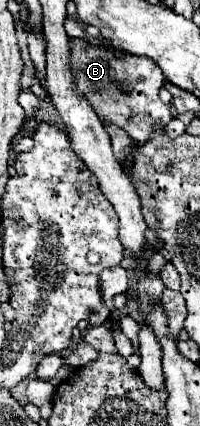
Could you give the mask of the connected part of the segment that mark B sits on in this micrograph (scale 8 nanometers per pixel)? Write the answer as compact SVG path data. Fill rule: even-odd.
M69 39L71 43L71 71L75 71L75 83L83 91L85 99L91 103L95 113L103 123L115 123L129 133L131 139L143 143L151 137L153 123L167 125L171 121L169 107L159 99L159 89L165 77L157 63L137 55L115 55L107 47L93 47L83 39ZM119 83L129 83L131 91L121 93Z

